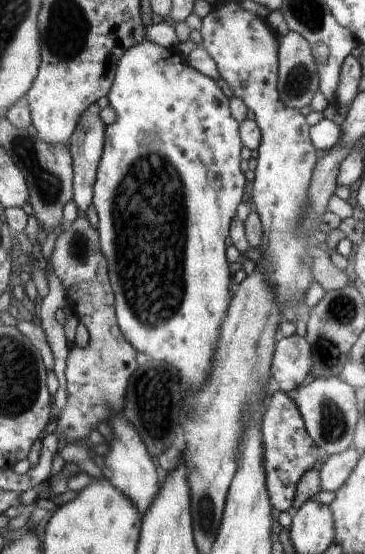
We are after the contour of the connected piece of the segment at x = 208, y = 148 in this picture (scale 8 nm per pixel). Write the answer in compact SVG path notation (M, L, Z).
M147 40L129 48L119 58L107 98L109 105L116 112L116 120L105 128L106 140L93 186L92 204L98 215L99 245L107 260L109 281L115 294L116 320L126 340L138 352L135 356L137 364L144 364L152 359L168 362L179 370L181 392L184 398L189 391L196 391L203 382L206 382L211 371L220 325L227 314L234 287L232 273L235 267L228 264L226 237L229 236L229 226L235 218L236 208L242 202L245 192L249 190L249 184L240 169L240 151L243 144L239 124L232 118L229 99L218 87L217 81L190 67L188 60L183 59L177 47L161 47Z

